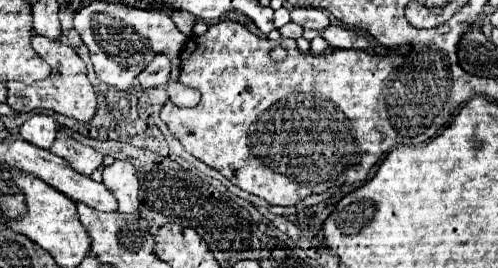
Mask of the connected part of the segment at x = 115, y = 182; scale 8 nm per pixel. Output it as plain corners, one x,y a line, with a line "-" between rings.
115,160
103,168
103,184
117,198
121,214
139,214
137,170
127,160

